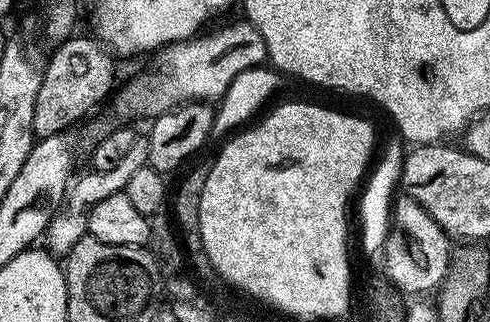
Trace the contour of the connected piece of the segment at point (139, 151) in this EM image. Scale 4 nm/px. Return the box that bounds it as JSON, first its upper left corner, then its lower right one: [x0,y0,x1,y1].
[45,137,149,257]

